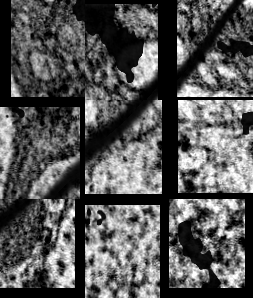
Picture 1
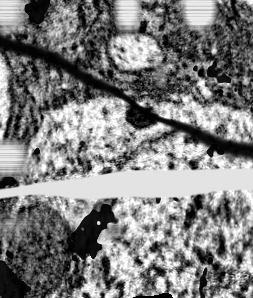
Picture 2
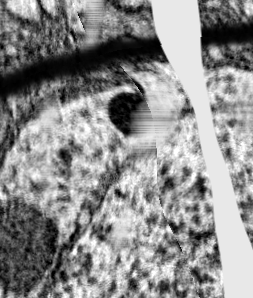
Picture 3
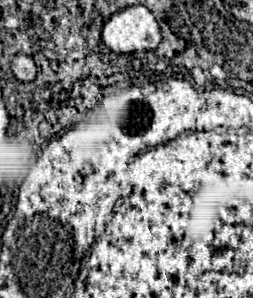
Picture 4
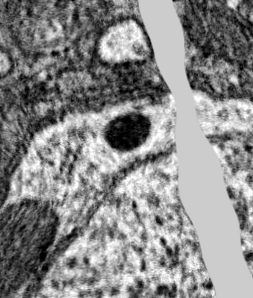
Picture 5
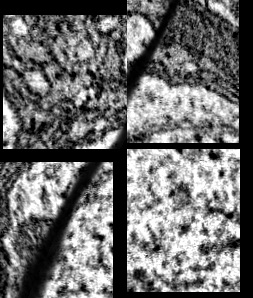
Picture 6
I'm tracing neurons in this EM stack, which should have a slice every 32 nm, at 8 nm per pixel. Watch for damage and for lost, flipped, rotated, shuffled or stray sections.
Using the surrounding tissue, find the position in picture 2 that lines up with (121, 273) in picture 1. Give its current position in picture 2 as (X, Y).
(144, 279)

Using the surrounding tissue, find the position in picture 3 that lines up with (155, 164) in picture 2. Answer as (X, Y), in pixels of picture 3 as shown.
(134, 191)

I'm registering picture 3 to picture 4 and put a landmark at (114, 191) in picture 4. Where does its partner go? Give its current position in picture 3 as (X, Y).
(101, 172)

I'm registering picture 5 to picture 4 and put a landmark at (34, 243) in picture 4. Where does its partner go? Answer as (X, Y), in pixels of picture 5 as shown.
(7, 237)

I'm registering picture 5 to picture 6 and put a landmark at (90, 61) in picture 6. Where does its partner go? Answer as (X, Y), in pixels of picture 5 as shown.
(59, 42)

